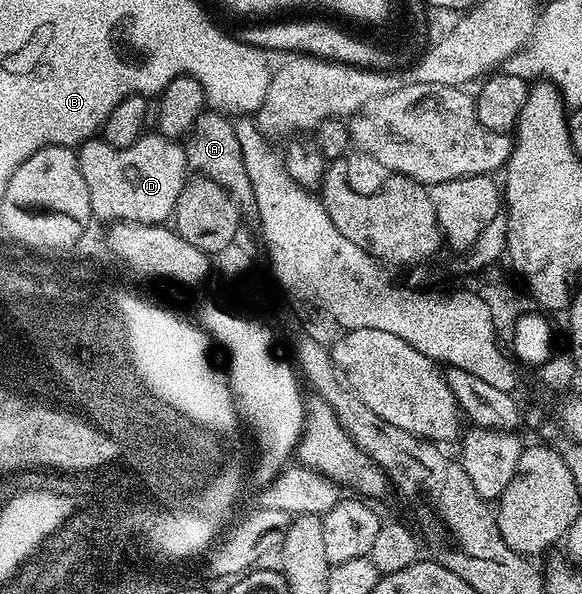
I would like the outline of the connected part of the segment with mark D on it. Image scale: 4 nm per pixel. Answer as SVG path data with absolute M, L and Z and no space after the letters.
M144 134L131 146L114 148L92 138L78 145L77 155L81 178L89 186L92 217L128 224L163 224L174 217L177 198L189 179L186 150L180 141Z

